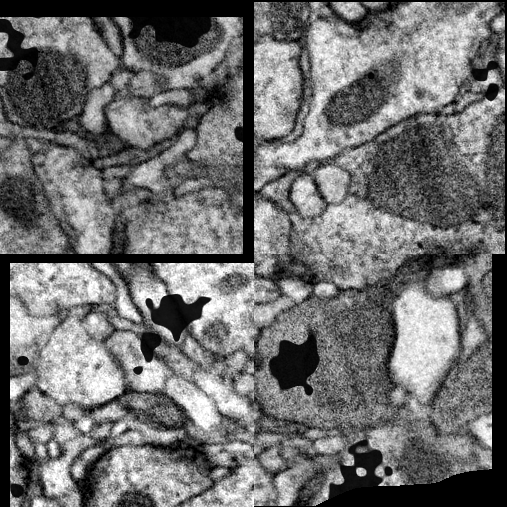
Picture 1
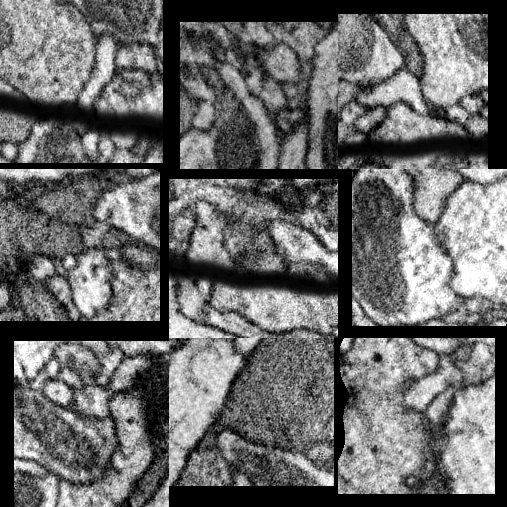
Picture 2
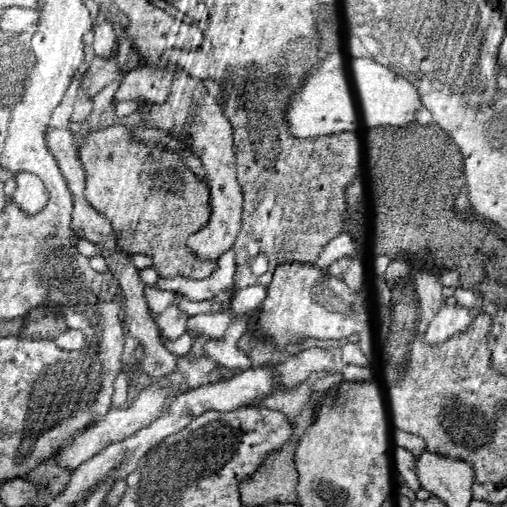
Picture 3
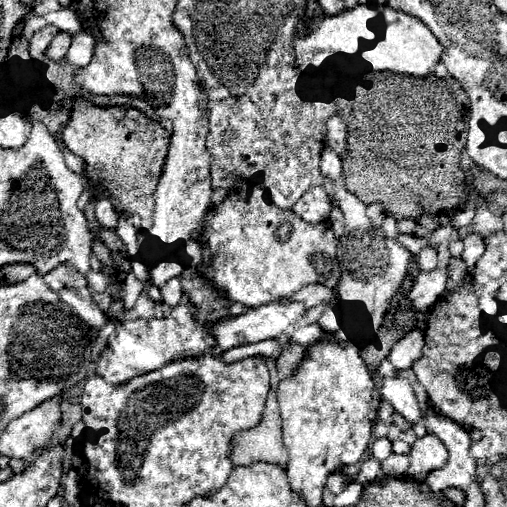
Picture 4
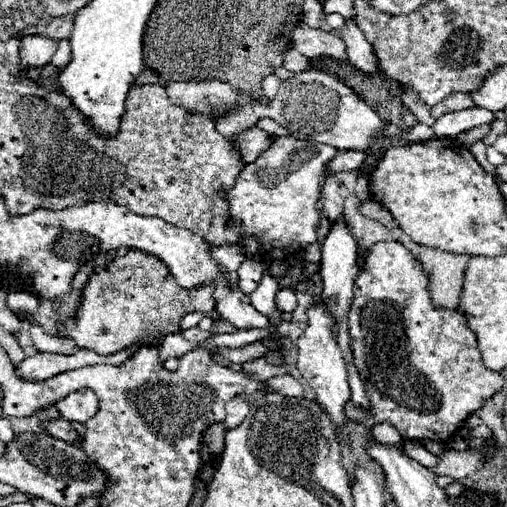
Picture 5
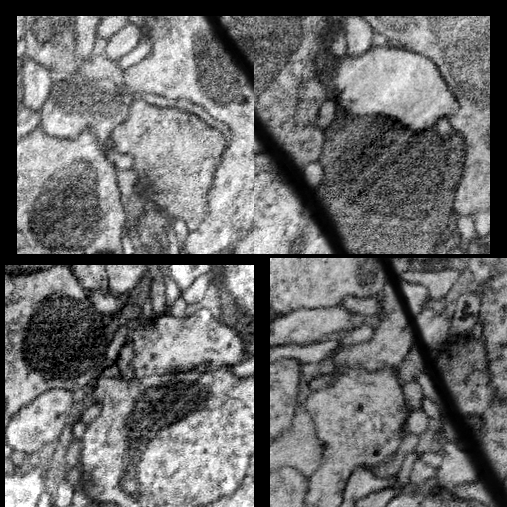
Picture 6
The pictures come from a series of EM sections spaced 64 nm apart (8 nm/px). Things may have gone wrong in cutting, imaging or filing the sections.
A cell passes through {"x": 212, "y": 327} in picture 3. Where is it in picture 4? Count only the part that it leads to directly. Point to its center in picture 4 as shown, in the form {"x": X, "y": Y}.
{"x": 163, "y": 271}

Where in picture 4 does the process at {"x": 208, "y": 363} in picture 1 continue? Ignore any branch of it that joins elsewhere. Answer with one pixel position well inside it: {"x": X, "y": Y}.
{"x": 314, "y": 294}

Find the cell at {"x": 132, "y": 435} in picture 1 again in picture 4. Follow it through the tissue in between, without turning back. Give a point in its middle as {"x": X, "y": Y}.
{"x": 408, "y": 351}

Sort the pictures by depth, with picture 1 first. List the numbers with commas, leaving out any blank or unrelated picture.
1, 6, 4, 5, 3, 2

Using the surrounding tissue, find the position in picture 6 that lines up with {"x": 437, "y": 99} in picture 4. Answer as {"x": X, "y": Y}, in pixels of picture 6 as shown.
{"x": 429, "y": 151}

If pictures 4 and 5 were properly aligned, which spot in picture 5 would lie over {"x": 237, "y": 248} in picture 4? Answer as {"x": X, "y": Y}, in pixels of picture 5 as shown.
{"x": 262, "y": 226}

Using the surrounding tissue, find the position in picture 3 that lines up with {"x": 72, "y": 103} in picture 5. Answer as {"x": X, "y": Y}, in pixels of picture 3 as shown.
{"x": 323, "y": 81}

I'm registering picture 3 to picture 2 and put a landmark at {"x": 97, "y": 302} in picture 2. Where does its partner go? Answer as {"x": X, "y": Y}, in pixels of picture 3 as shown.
{"x": 448, "y": 338}

